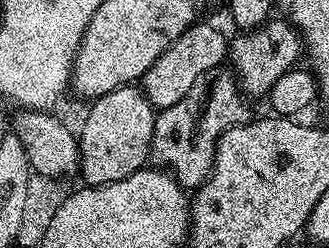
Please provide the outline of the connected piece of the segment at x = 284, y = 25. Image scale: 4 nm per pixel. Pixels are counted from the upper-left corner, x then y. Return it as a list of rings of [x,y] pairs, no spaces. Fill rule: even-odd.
[[[285,18],[275,19],[268,19],[267,23],[260,24],[254,30],[240,31],[239,37],[230,41],[229,64],[237,73],[243,94],[248,98],[266,97],[277,78],[296,67],[300,63],[299,55],[304,55],[305,45],[299,29],[294,28]]]

